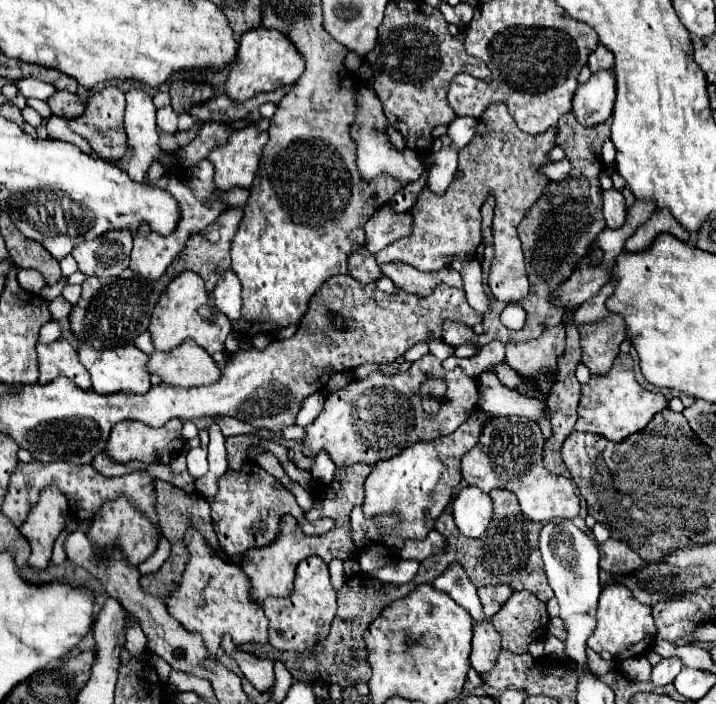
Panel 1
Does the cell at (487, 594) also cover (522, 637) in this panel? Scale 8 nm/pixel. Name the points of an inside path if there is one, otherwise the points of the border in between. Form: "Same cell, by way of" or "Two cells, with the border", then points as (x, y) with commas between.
Two cells, with the border (491, 620), (515, 591)

